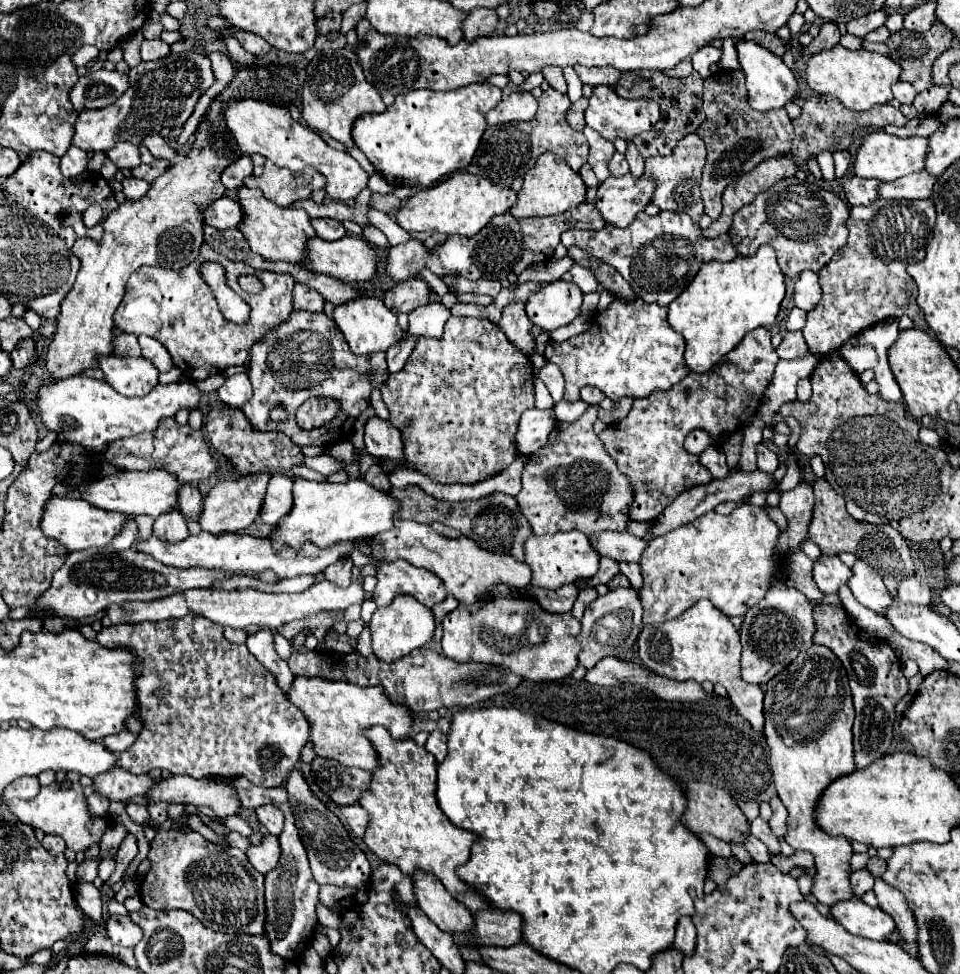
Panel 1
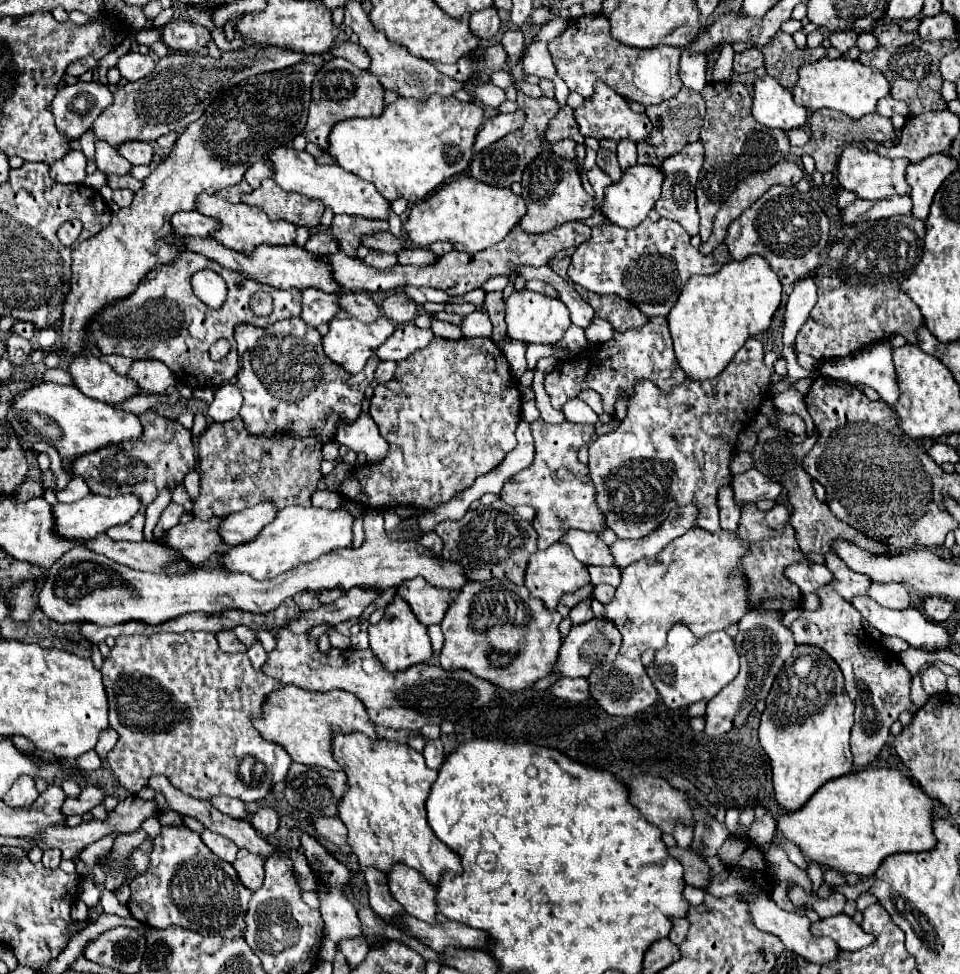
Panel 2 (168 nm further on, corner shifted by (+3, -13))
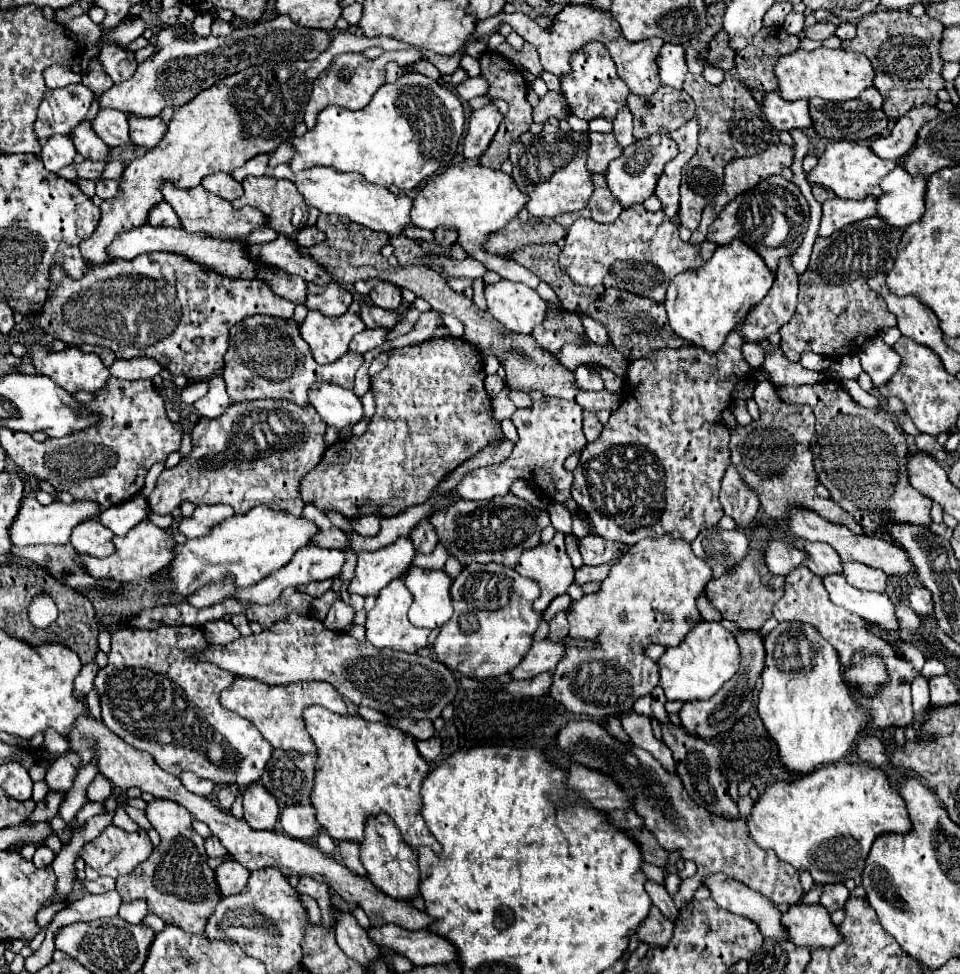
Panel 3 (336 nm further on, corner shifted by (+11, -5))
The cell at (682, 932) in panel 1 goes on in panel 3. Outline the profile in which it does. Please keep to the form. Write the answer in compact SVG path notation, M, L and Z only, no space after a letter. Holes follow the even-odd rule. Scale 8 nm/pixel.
M648 880L648 882L646 882L646 892L650 894L652 904L654 904L654 906L658 906L658 908L660 908L660 912L662 912L668 920L672 920L672 922L676 922L676 920L678 920L678 908L676 908L674 900L670 898L670 894L666 892L666 888L664 888L664 886L660 886L660 884L656 884L656 882Z

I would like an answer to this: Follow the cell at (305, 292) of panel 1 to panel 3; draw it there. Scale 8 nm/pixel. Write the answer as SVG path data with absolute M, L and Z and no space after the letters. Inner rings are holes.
M330 282L324 286L308 284L304 306L308 310L318 310L326 316L342 316L348 310L350 302L352 302L352 294L344 286Z

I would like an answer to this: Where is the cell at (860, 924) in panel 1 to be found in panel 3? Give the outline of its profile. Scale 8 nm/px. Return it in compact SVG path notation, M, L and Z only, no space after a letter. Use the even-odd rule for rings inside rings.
M794 904L784 912L782 924L790 934L790 942L800 946L834 946L842 940L842 936L838 936L838 926L832 924L822 904Z

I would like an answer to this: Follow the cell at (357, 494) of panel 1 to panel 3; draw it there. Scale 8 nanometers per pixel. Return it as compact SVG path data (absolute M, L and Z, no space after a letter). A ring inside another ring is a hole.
M256 506L246 514L236 514L230 520L218 524L208 536L186 540L178 544L176 558L168 566L172 584L168 590L188 596L194 590L210 582L220 582L222 576L234 574L236 586L252 586L266 578L270 572L286 566L298 548L304 548L318 534L318 526L304 516L292 516L290 512L274 512L266 506Z

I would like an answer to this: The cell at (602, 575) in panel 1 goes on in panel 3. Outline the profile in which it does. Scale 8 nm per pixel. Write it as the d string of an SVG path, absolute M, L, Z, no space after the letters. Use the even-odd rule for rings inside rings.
M560 610L554 620L550 620L550 638L564 638L570 630L570 622L568 622L568 616L566 616L566 610Z

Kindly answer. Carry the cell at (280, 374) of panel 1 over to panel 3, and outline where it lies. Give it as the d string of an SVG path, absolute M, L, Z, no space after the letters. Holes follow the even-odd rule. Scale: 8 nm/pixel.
M250 316L246 322L230 328L230 346L224 356L222 378L232 402L274 398L308 406L308 390L314 384L332 382L342 388L354 388L354 374L364 364L364 356L350 352L333 363L320 365L310 356L310 346L302 340L298 328L298 322L292 318L280 320L274 316Z

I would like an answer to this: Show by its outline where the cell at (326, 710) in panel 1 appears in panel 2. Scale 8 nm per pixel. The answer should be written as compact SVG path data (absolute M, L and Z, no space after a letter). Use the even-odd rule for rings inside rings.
M282 686L274 692L270 692L262 704L262 718L254 720L254 728L258 732L282 746L286 752L290 752L292 762L306 764L306 766L324 766L328 770L342 770L338 768L338 762L330 756L330 726L336 724L342 728L342 732L362 732L370 734L370 738L376 738L374 724L366 716L362 704L358 704L358 698L344 690L330 690L330 692L308 692L294 686Z

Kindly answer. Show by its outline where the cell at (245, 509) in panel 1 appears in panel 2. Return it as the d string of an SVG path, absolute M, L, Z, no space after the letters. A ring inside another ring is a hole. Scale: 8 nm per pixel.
M192 518L186 524L176 524L174 528L170 528L160 542L176 550L188 564L198 566L200 562L208 560L222 544L216 532L218 524L220 518L212 518L208 522L202 522L200 518Z

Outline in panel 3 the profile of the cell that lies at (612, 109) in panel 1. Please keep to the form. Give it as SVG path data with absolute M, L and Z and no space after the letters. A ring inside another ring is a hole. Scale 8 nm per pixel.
M590 42L580 52L576 52L572 56L572 74L562 76L560 80L562 80L562 94L566 96L570 112L586 122L594 118L614 120L618 108L626 106L626 96L630 94L628 86L618 78L616 66L608 50L600 42Z

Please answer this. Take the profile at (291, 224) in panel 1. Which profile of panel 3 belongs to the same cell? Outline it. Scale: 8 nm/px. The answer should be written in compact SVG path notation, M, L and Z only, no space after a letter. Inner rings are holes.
M170 182L162 186L162 194L164 200L176 210L176 214L182 220L182 226L186 232L208 232L214 238L244 238L248 234L252 234L254 230L262 230L266 228L266 218L264 212L260 212L258 208L250 208L244 206L240 210L234 210L232 204L228 200L222 200L220 196L210 194L208 190L204 190L202 186L196 188L188 188L188 190L180 190L176 186L172 186Z

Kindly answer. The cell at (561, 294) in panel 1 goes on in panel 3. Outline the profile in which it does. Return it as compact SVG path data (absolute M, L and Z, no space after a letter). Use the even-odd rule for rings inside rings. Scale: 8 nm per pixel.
M500 280L498 284L486 284L484 296L488 312L510 332L532 334L548 312L548 302L520 282Z

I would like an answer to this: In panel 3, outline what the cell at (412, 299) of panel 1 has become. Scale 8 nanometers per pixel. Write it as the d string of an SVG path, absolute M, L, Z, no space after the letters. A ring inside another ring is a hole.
M378 284L372 292L370 292L370 300L380 306L380 308L386 308L386 310L396 310L400 304L402 304L402 294L400 294L400 288L394 286L394 284Z

